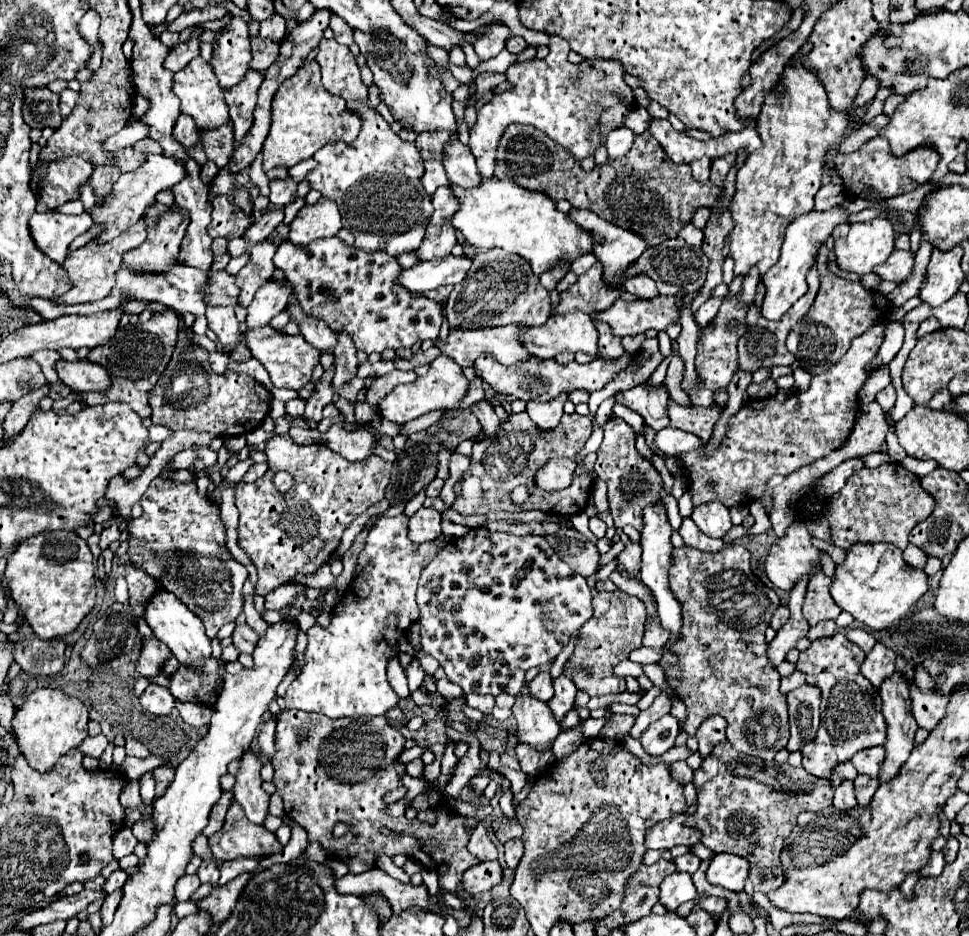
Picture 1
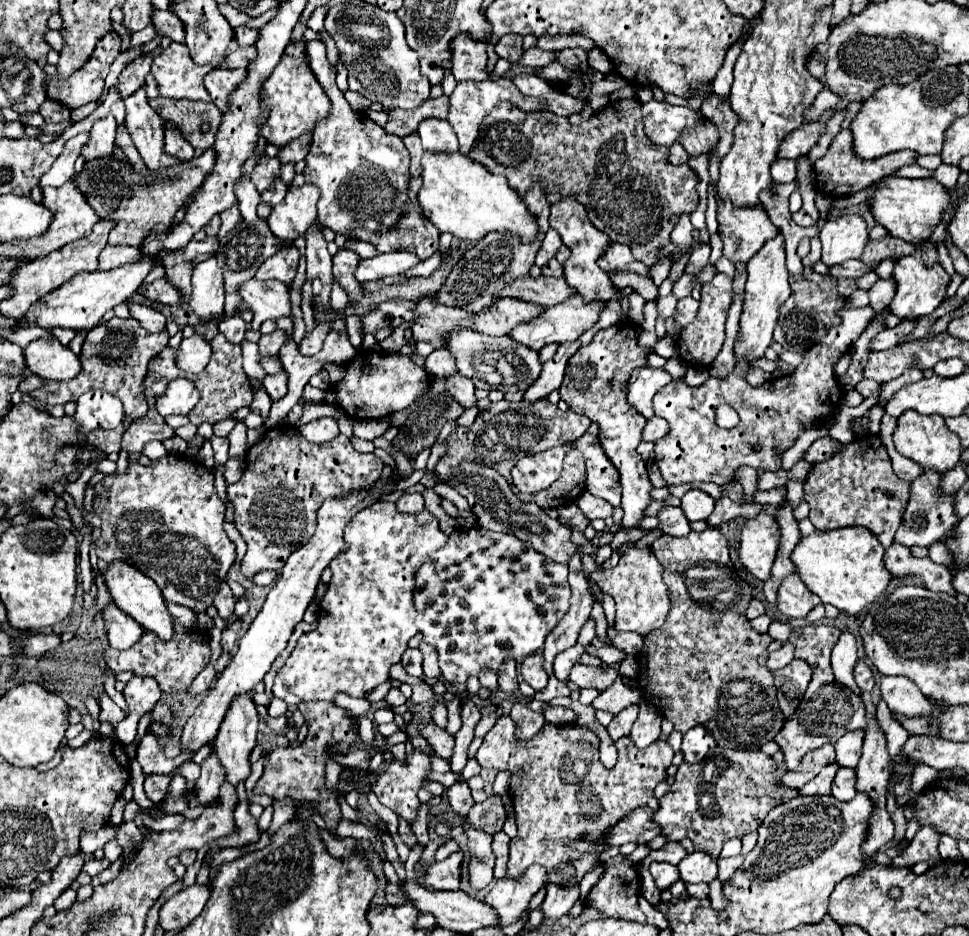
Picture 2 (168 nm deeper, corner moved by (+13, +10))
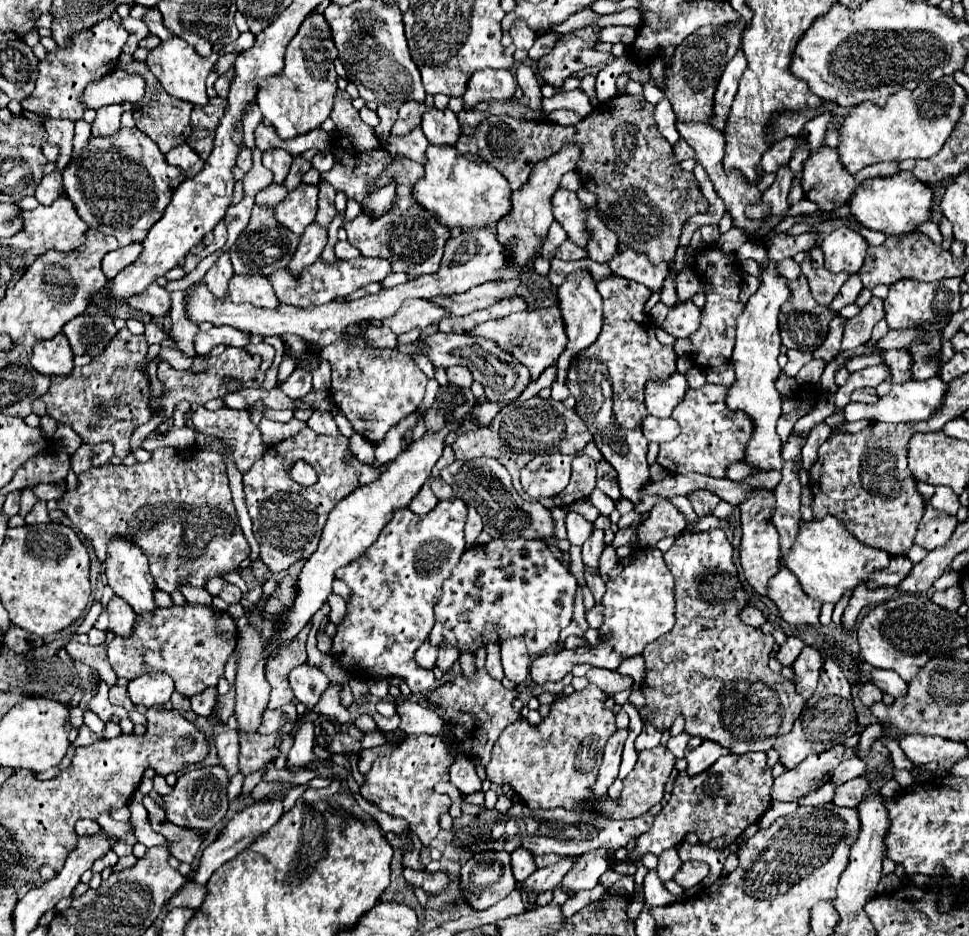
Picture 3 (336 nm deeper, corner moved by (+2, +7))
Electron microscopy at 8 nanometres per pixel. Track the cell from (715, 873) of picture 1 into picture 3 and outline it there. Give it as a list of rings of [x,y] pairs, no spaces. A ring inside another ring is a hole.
[[[687,861],[681,865],[679,873],[675,875],[675,881],[683,887],[683,889],[691,889],[695,885],[699,885],[705,877],[709,875],[709,865],[703,861]]]

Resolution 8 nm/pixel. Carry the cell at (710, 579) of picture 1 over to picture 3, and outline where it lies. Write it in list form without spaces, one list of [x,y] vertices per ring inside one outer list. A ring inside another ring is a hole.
[[[721,529],[681,535],[665,553],[665,563],[675,577],[677,623],[671,633],[663,635],[663,639],[657,639],[643,649],[643,693],[647,699],[647,705],[641,711],[643,723],[653,723],[657,729],[665,731],[679,715],[683,715],[685,731],[691,737],[717,741],[737,755],[745,755],[749,751],[769,751],[767,747],[771,747],[779,735],[791,731],[805,701],[789,679],[769,669],[769,653],[775,645],[773,637],[765,635],[761,629],[745,625],[739,617],[741,609],[747,605],[747,597],[733,563],[731,543]],[[755,741],[761,741],[765,749],[755,749]]]

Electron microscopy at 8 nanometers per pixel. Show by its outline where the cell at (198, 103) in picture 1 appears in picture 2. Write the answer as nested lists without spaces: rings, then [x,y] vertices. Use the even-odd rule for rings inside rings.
[[[172,42],[152,60],[152,74],[158,82],[158,90],[166,98],[188,98],[210,102],[204,88],[204,76],[212,70],[210,64],[198,66],[188,56],[186,44]]]

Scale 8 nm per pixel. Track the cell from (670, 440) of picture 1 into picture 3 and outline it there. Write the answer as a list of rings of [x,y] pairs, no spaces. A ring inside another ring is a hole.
[[[647,415],[643,419],[643,435],[649,441],[665,443],[665,441],[671,441],[679,435],[679,423],[675,423],[675,419],[671,419],[671,417],[661,419],[661,417]]]

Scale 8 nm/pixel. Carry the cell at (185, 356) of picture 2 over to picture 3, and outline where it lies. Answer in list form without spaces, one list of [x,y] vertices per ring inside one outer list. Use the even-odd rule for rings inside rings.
[[[163,345],[159,357],[161,357],[163,361],[169,361],[169,365],[175,367],[175,369],[191,369],[191,363],[195,363],[195,359],[199,359],[199,355],[189,357],[189,355],[185,355],[183,351],[179,351],[179,349],[175,349],[175,347],[169,347],[169,345]]]

